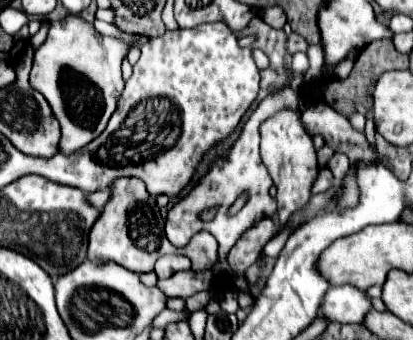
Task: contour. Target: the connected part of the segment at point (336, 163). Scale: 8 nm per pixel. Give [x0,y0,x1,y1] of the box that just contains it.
[327,152,350,181]

